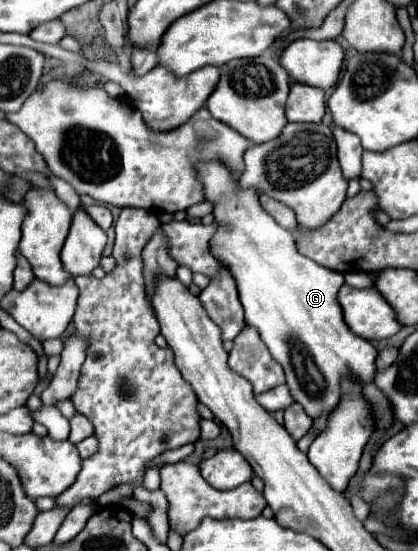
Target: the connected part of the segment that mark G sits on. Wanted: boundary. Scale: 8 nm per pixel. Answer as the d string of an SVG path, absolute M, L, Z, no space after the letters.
M198 161L194 169L204 187L204 199L212 203L216 221L210 253L226 265L234 277L246 323L258 329L272 357L284 367L286 385L296 403L300 403L312 419L320 413L330 413L340 399L340 377L346 373L358 377L378 417L374 439L366 445L366 449L372 449L374 441L392 425L390 405L386 405L386 397L370 385L370 377L374 377L376 371L376 349L366 339L350 333L342 321L336 293L344 283L344 275L298 253L294 235L282 229L274 217L262 209L256 189L240 187L226 165L220 161Z

